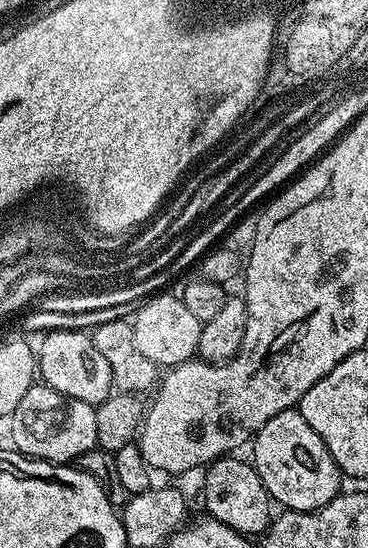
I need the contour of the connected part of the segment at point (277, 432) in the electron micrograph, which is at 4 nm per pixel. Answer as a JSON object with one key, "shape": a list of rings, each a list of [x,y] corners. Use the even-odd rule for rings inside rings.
{"shape":[[[296,408],[275,415],[275,419],[267,419],[267,423],[263,423],[263,427],[257,430],[251,442],[252,449],[251,463],[257,468],[259,479],[263,479],[263,487],[267,487],[270,498],[282,510],[315,512],[327,503],[331,503],[342,492],[341,468],[337,466],[335,459],[331,459],[331,451],[327,451],[323,439],[319,439],[319,435],[309,426],[307,419],[303,419],[303,415]]]}

